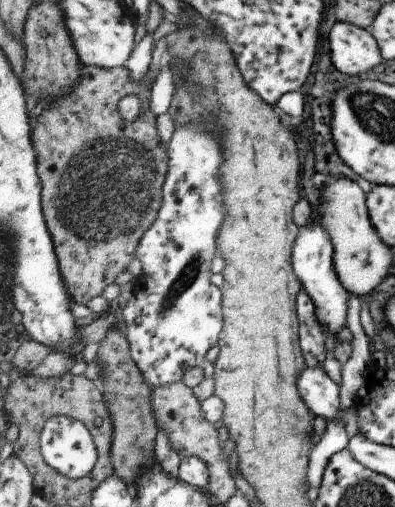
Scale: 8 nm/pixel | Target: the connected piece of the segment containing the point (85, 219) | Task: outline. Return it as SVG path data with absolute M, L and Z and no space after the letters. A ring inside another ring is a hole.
M82 65L81 79L76 89L70 96L62 100L54 101L52 105L44 105L37 112L37 127L34 129L34 145L38 145L38 161L40 161L40 177L42 177L42 205L46 213L46 223L50 225L50 233L57 248L57 256L61 272L65 278L65 284L69 290L69 295L78 303L86 304L96 296L101 296L108 285L116 281L116 277L128 269L130 261L137 257L137 249L141 239L150 229L151 225L157 220L161 205L163 204L163 188L165 179L169 170L169 150L167 146L160 141L158 127L156 127L156 116L148 109L149 97L152 91L148 86L146 78L136 82L131 78L131 71L127 66L121 68L98 68ZM132 94L139 96L144 101L144 117L128 123L127 119L121 114L119 104L121 99Z

